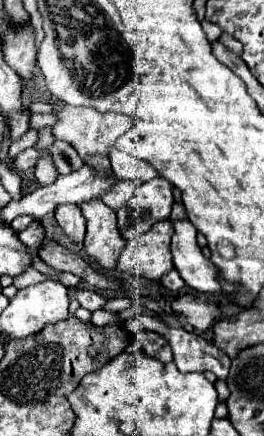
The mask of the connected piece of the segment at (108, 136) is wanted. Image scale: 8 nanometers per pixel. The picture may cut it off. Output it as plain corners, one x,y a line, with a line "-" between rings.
51,100
51,106
55,110
57,122
53,124
53,136
59,140
65,140
69,144
75,146
75,150
79,152
81,158
89,156
89,154
109,154
109,148
113,146
113,142
131,128
131,118
125,118
123,114
113,114
113,112
97,112
93,108
75,108
69,106
61,100

